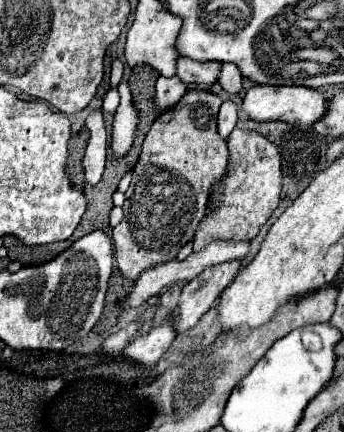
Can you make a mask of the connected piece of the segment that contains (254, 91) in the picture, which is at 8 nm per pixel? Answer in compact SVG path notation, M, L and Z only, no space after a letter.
M253 85L243 95L241 103L243 113L253 121L285 121L285 123L301 123L313 125L323 117L327 109L327 99L309 87L275 87L275 85Z

